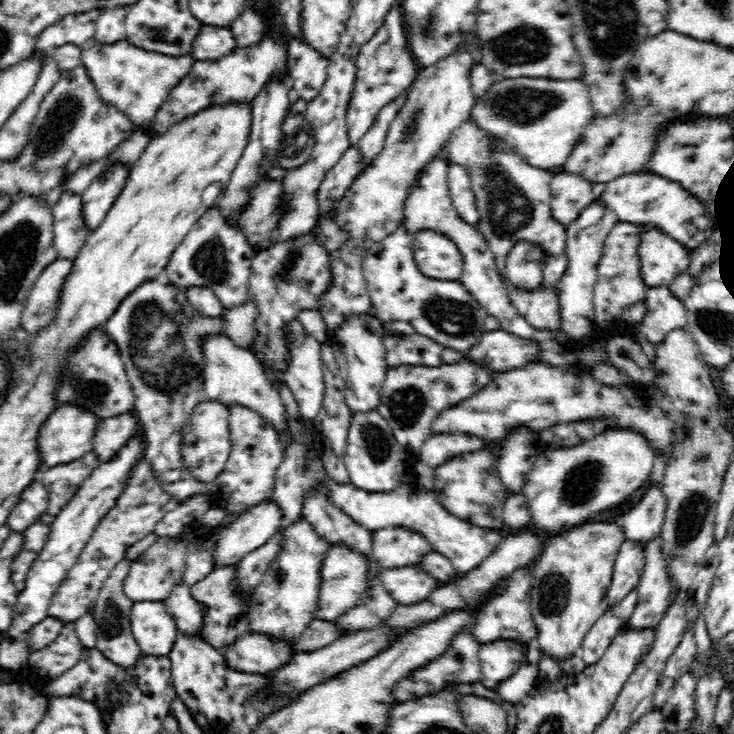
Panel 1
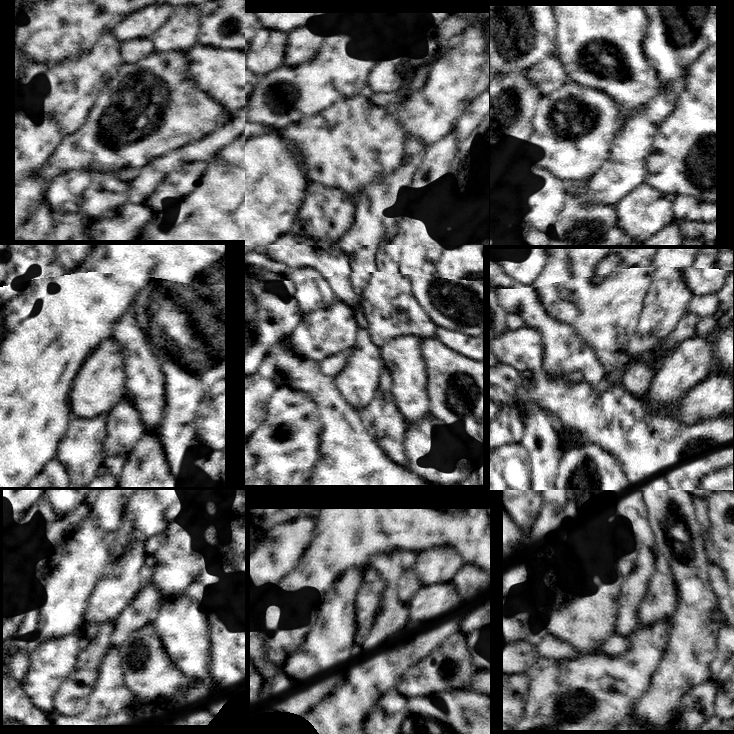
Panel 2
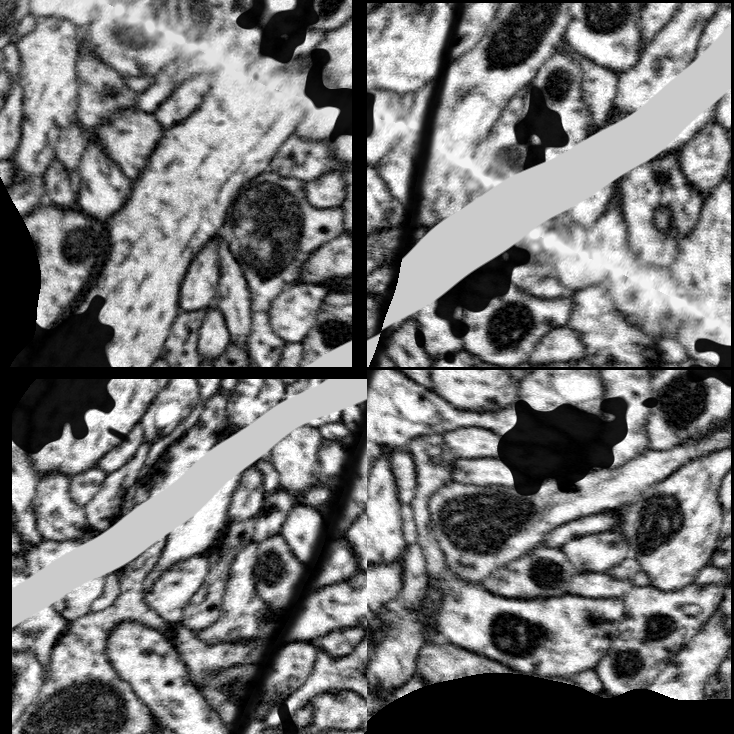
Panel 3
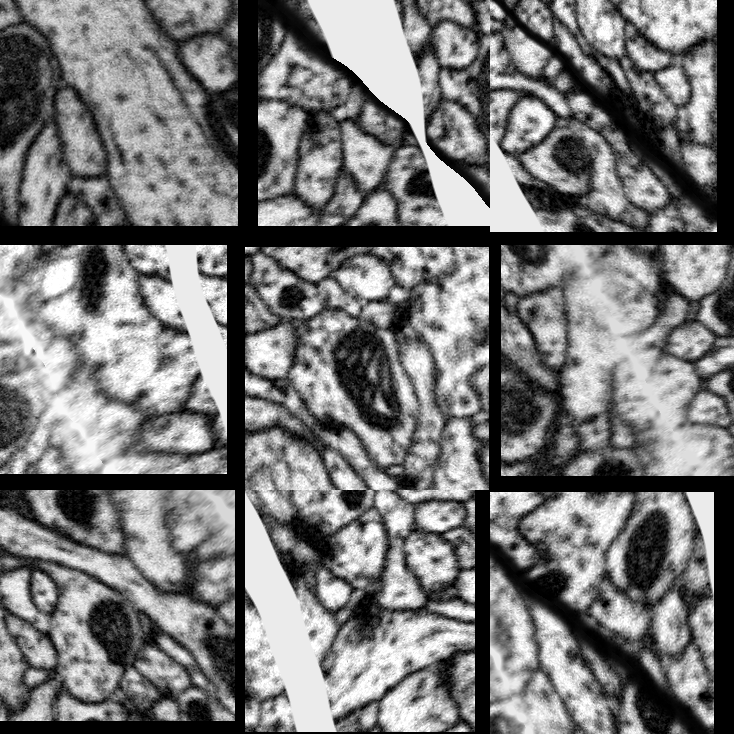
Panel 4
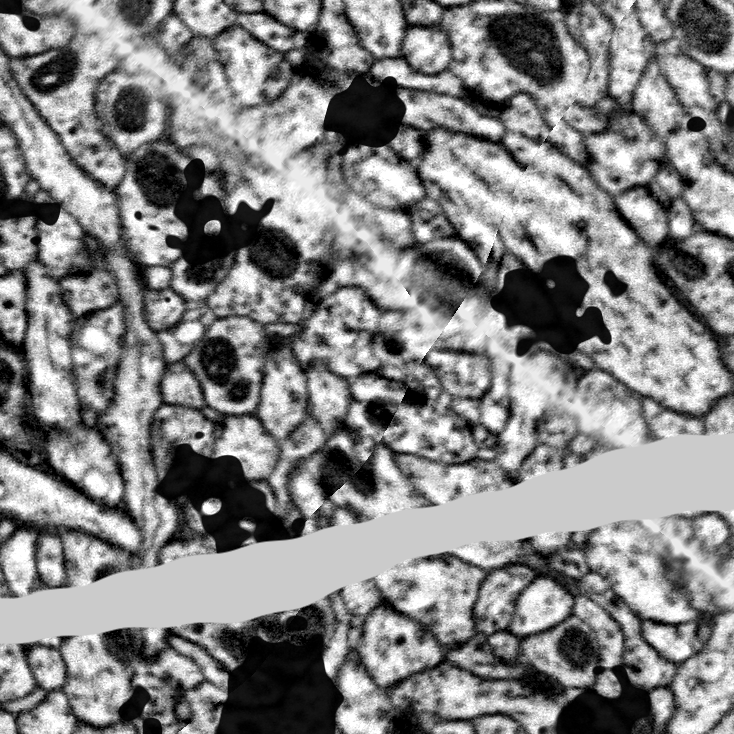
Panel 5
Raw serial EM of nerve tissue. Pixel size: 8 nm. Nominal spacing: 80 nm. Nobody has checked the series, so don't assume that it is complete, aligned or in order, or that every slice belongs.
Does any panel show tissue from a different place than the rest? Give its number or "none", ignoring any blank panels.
none

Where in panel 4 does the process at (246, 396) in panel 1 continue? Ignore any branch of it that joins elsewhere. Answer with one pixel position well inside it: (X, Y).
(88, 283)

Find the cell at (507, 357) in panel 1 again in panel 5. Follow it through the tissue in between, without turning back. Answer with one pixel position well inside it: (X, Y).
(163, 308)

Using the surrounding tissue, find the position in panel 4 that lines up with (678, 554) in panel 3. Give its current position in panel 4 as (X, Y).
(88, 655)

